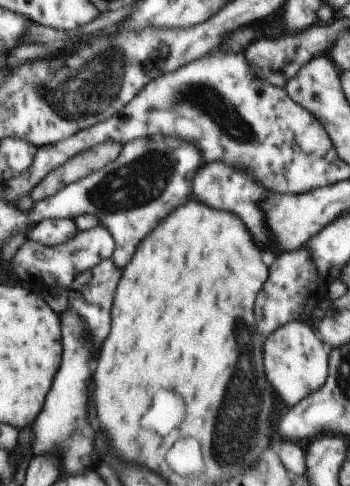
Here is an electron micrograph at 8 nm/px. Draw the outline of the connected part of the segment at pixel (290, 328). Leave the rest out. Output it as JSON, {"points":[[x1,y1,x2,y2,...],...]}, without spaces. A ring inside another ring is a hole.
{"points":[[291,321,266,338,263,350,265,378,284,406,294,407,306,396,322,389,329,370,329,352,315,326,310,322]]}

